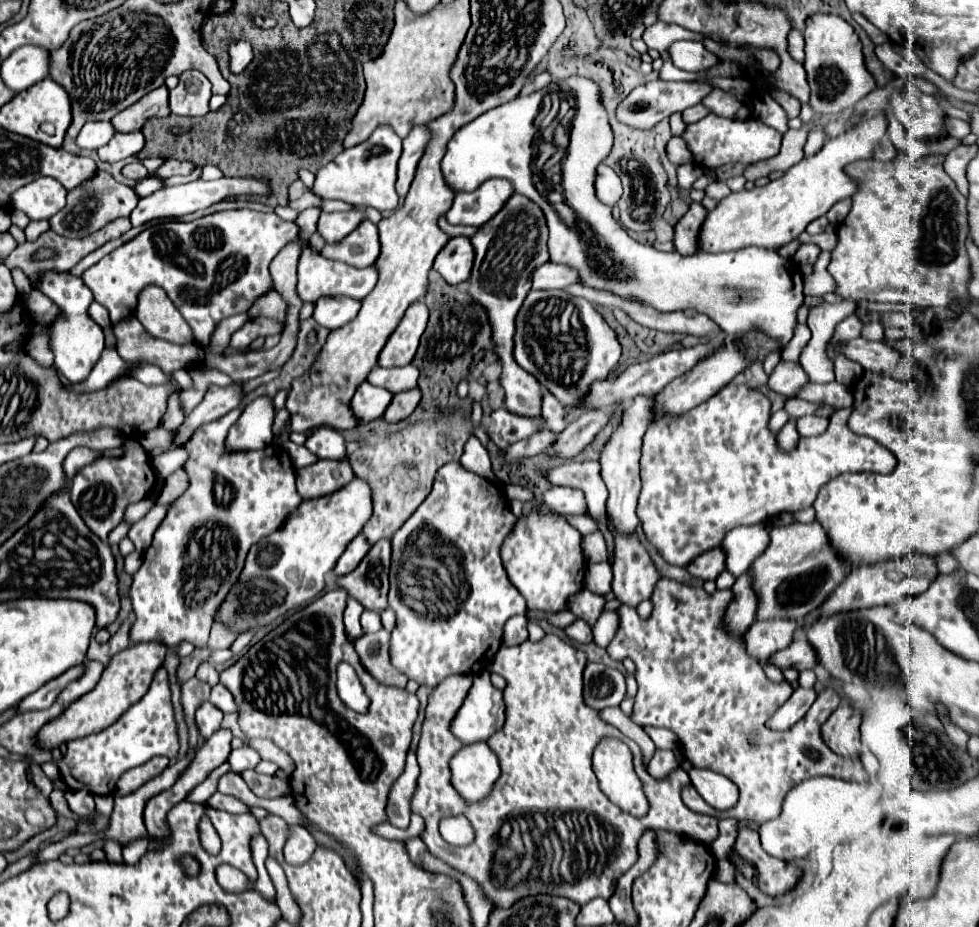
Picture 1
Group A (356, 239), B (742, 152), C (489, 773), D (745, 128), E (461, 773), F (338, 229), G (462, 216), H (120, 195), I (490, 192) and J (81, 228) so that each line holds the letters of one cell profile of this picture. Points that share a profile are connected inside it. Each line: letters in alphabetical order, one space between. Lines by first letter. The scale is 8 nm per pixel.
A
B D
C E
F
G I
H J

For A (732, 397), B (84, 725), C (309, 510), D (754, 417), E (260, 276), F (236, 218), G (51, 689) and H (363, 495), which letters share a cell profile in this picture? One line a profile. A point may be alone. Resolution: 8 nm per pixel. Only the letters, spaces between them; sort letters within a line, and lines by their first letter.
A D
B
C H
E F
G

